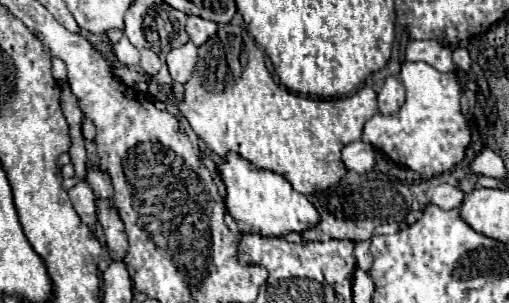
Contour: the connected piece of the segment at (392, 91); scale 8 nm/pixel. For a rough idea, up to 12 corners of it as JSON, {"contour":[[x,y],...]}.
{"contour":[[388,76],[378,92],[378,112],[396,114],[406,100],[398,76]]}

